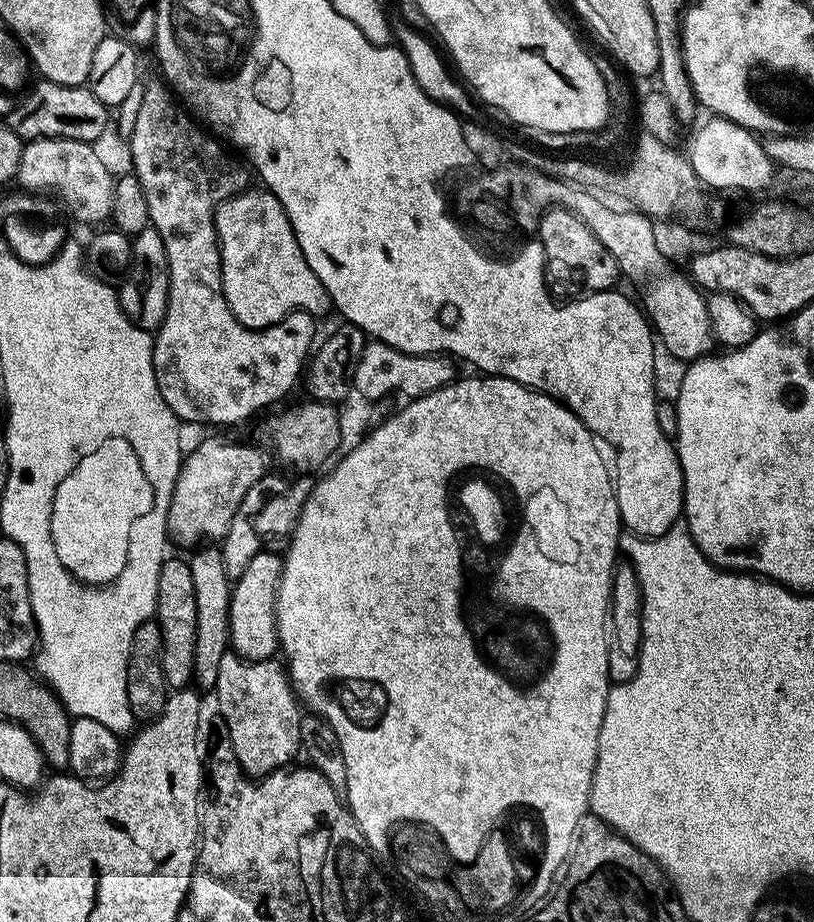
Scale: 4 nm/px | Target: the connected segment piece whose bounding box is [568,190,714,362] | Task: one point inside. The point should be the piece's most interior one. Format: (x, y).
(678, 311)

